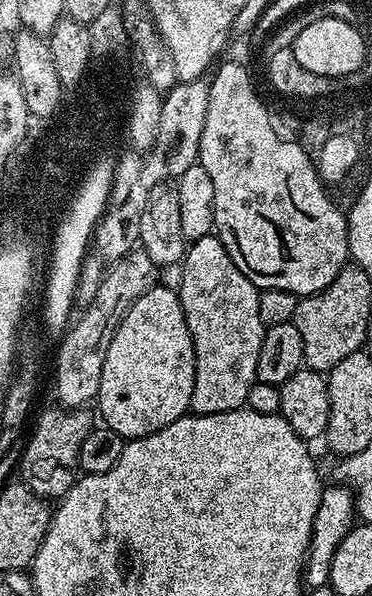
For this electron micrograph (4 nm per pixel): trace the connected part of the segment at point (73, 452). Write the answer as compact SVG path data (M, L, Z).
M55 410L41 413L40 420L37 421L36 428L28 439L28 444L24 449L22 448L18 462L19 478L45 501L59 500L71 489L74 482L72 470L75 472L80 465L82 441L86 441L94 426L94 420L87 415L89 413L87 410Z

